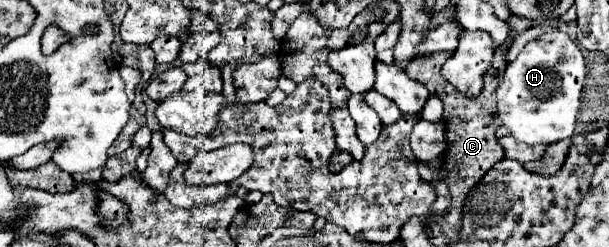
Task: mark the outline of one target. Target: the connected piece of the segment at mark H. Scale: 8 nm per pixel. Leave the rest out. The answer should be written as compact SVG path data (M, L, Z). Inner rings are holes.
M556 30L528 42L518 58L508 64L496 88L498 116L510 130L510 136L524 144L552 144L570 138L576 130L584 76L582 50L568 34Z

